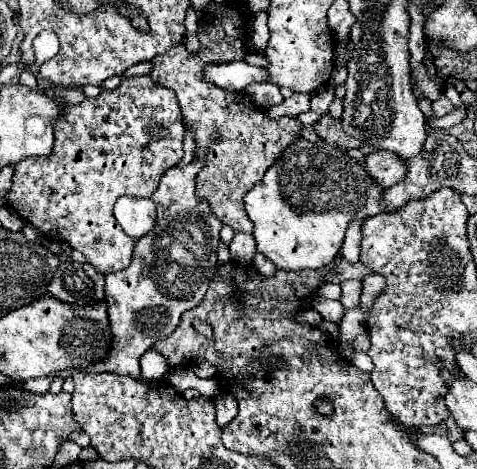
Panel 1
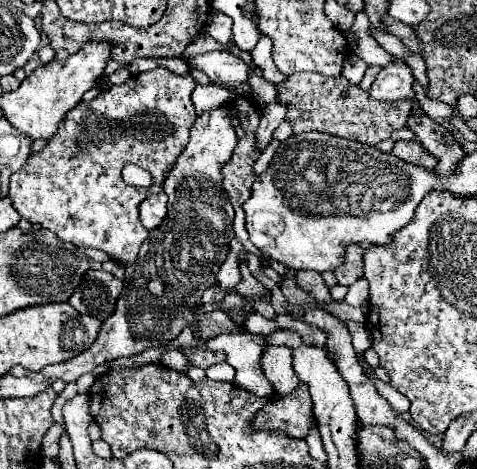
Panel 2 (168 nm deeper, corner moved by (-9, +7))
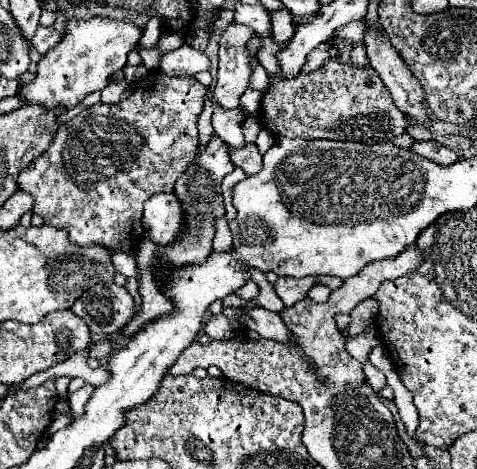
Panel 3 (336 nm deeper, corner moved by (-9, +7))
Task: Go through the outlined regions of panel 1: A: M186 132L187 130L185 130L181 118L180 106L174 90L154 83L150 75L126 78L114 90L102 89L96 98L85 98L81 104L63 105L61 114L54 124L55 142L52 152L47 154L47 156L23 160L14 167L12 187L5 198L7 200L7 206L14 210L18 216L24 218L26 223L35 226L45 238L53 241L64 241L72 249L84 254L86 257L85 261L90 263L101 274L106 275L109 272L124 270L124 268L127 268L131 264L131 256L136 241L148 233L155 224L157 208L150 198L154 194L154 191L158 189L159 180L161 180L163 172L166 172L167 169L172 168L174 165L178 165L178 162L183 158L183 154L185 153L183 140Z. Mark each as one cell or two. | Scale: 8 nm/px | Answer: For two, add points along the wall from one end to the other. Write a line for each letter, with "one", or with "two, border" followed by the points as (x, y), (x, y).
A: two, border (149, 198), (122, 195), (113, 205), (112, 214), (115, 221), (127, 234), (136, 240)

